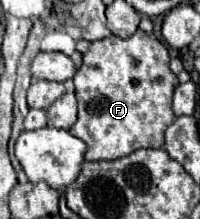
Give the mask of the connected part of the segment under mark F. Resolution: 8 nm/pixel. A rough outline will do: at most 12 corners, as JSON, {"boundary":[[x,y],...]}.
{"boundary":[[137,29],[93,41],[69,131],[87,161],[163,145],[179,81]]}

